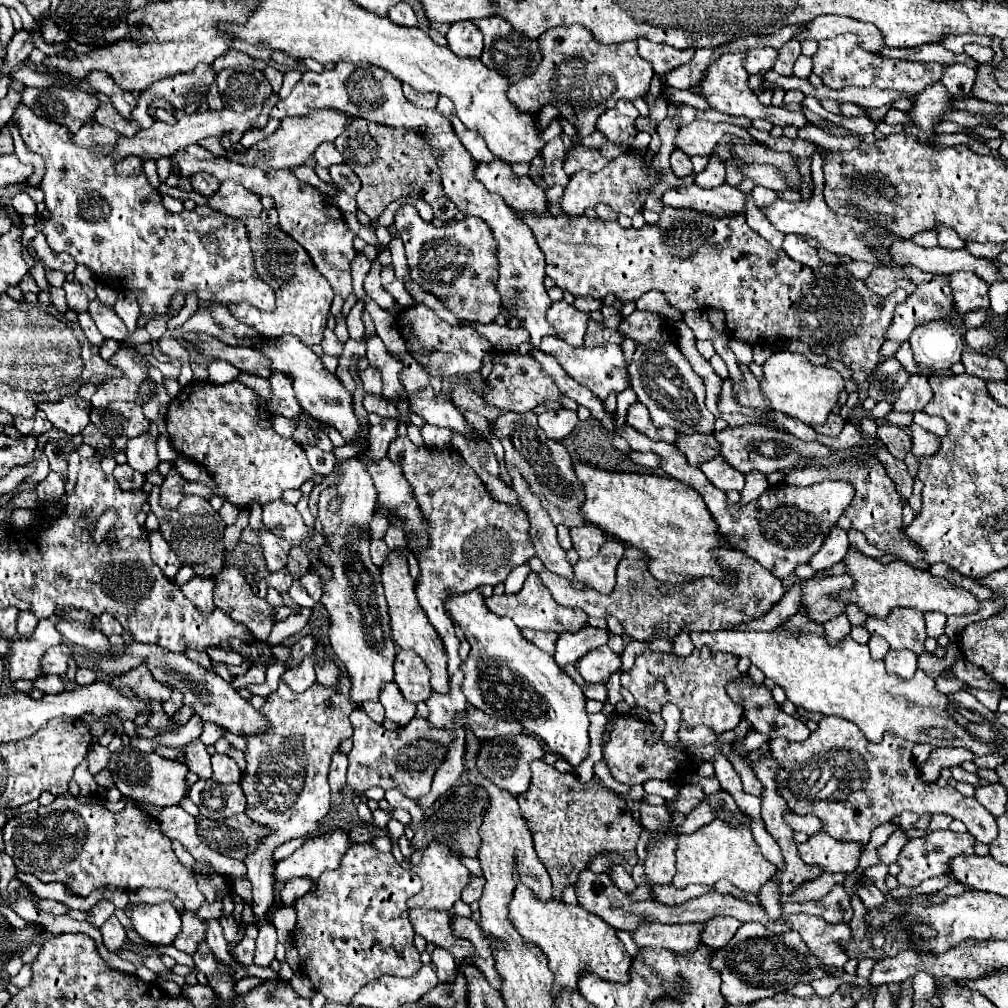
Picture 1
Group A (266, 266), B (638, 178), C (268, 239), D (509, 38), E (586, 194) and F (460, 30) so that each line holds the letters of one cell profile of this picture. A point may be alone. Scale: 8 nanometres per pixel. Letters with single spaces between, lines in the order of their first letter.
A C
B E
D
F

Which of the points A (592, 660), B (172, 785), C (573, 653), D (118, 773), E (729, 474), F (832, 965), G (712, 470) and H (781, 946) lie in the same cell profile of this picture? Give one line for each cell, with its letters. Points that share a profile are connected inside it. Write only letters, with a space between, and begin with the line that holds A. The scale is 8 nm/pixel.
A
B D
C
E G
F
H

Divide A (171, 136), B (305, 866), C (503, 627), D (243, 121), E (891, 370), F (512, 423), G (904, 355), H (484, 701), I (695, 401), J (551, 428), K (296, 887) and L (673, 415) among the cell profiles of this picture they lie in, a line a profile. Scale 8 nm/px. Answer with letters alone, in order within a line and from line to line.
A D
B
C H
E
F
G
I L
J
K

